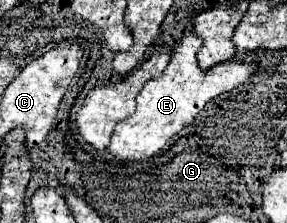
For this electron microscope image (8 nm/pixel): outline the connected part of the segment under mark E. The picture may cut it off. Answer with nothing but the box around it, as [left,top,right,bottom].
[108,33,258,161]

